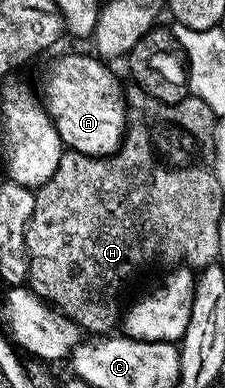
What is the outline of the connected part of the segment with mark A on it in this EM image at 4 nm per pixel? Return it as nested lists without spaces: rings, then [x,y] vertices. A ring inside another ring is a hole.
[[[89,55],[62,56],[51,62],[46,72],[44,107],[69,151],[85,156],[111,156],[126,137],[124,84],[97,55]]]

